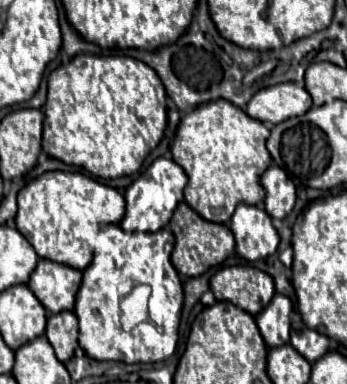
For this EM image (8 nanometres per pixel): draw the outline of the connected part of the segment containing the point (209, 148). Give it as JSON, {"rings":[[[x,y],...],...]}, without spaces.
{"rings":[[[215,100],[183,114],[171,154],[189,178],[185,202],[203,220],[215,224],[227,224],[237,204],[261,204],[265,198],[261,174],[271,164],[271,156],[265,148],[267,138],[269,128],[263,122],[249,118],[241,108],[227,100]]]}

